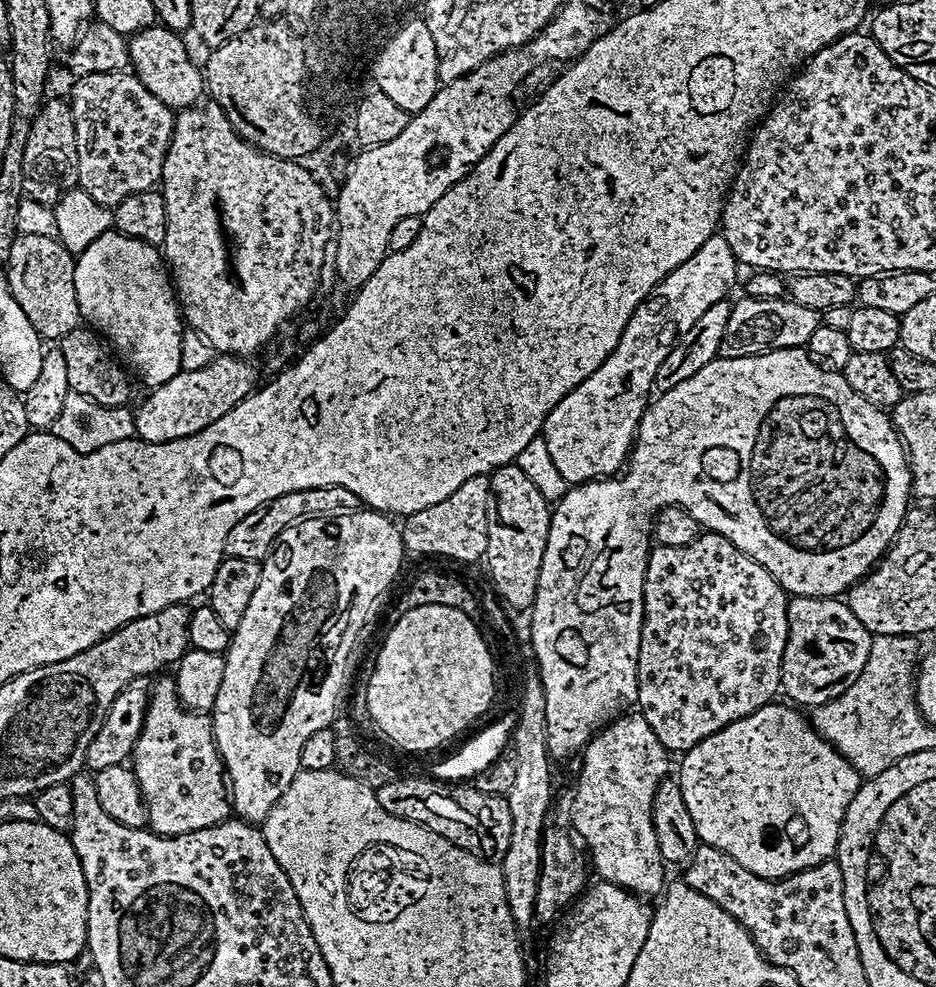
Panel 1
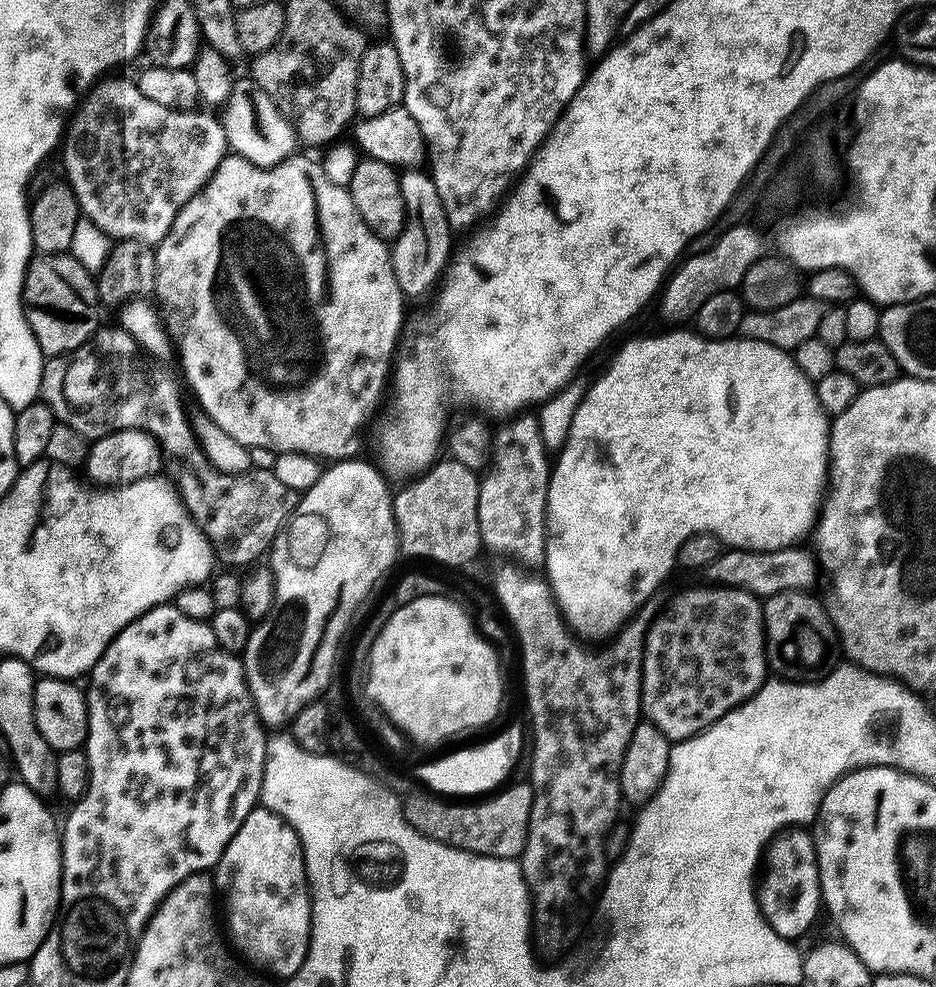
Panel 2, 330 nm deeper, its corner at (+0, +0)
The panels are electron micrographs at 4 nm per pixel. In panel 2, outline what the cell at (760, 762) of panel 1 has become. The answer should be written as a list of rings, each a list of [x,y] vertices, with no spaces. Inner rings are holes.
[[[788,830],[776,837],[766,852],[764,881],[758,884],[758,899],[764,921],[787,940],[795,941],[822,912],[820,867],[816,861],[816,841],[804,830]]]

